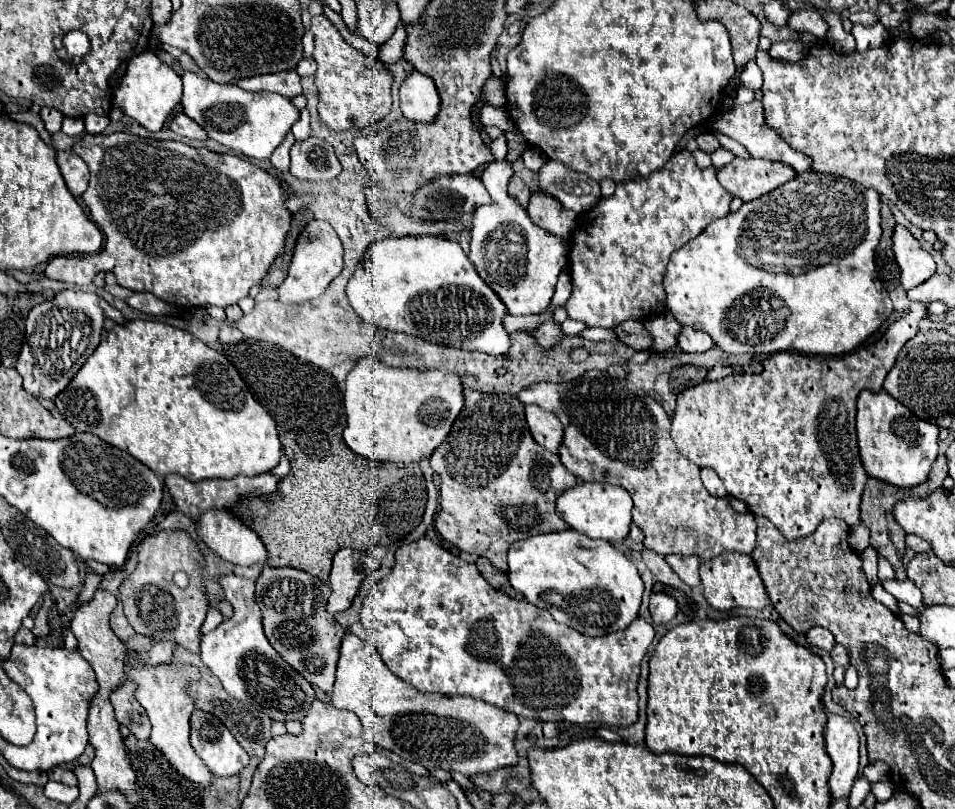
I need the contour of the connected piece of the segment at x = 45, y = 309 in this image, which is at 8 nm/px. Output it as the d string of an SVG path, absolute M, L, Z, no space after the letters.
M65 289L55 299L37 305L27 317L25 343L17 361L17 371L23 377L23 387L35 397L55 399L55 395L67 387L73 375L83 367L85 359L99 345L101 327L107 313L121 315L97 293L79 289Z

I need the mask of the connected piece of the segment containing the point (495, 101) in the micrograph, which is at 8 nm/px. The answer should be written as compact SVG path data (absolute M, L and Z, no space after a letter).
M489 79L483 87L483 99L489 101L491 105L501 107L505 103L505 85L501 79Z

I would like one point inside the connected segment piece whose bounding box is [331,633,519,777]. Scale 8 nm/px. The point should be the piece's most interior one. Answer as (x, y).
(462, 734)

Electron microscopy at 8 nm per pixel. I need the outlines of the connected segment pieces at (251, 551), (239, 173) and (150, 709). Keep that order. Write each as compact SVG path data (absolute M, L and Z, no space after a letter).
M211 509L211 511L203 513L197 523L197 533L209 549L213 549L221 559L225 559L233 565L243 565L243 567L259 565L259 567L263 567L267 563L269 555L267 555L263 541L257 537L257 533L251 531L249 527L245 527L239 519L235 519L225 509Z
M87 133L73 145L73 151L89 165L89 171L91 171L89 189L83 193L83 201L87 203L87 207L91 211L91 219L105 233L105 249L101 249L95 255L53 257L45 269L45 275L49 279L57 279L57 281L65 281L65 283L73 283L73 285L81 287L81 285L89 285L91 279L99 271L111 271L121 287L127 287L131 291L149 291L149 293L157 295L159 299L173 303L179 308L203 307L203 305L229 307L229 305L235 305L239 299L243 299L249 293L249 289L253 285L257 285L267 275L275 257L283 249L283 241L285 241L285 235L289 231L291 213L283 205L281 181L271 177L267 171L259 169L257 165L253 165L241 157L227 155L227 153L215 153L215 151L205 149L205 147L195 149L195 147L185 145L181 141L145 139L145 137L137 137L131 133L113 133L113 135L89 135Z
M127 649L125 655L125 667L127 667L127 675L129 679L137 685L135 689L135 699L145 707L149 721L153 725L151 729L151 737L149 741L163 751L165 759L187 779L191 779L195 785L199 787L207 787L211 781L211 773L205 767L205 763L195 755L193 747L189 745L189 717L195 711L193 699L187 693L187 687L191 687L195 681L201 679L199 669L193 665L185 665L185 663L171 663L171 665L151 665L151 663L143 663L137 657L137 651Z

